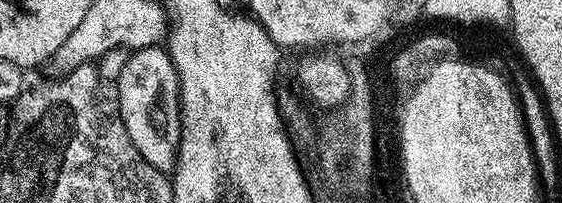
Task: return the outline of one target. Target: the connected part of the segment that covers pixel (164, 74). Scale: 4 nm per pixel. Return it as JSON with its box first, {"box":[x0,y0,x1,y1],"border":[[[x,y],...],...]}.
{"box":[115,46,181,173],"border":[[[161,46],[136,49],[127,66],[123,66],[115,87],[123,126],[127,126],[131,142],[135,142],[135,150],[160,172],[172,173],[181,141],[181,83],[177,81],[177,71],[168,51]]]}

